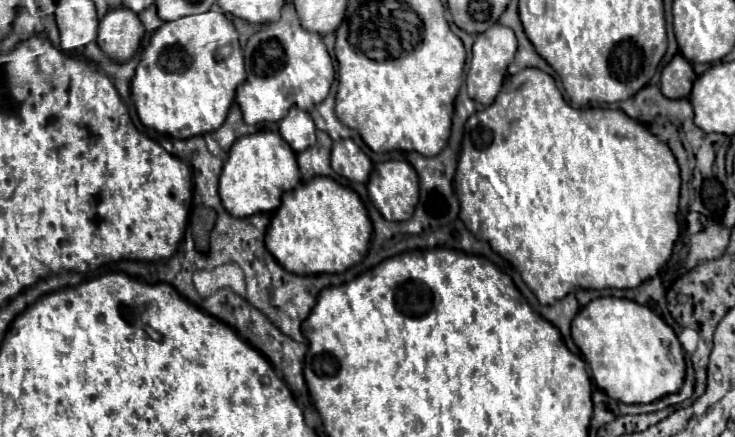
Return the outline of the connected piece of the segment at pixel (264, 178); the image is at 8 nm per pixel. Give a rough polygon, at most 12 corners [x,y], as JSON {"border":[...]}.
{"border":[[276,132],[242,136],[220,176],[238,218],[274,212],[300,184]]}

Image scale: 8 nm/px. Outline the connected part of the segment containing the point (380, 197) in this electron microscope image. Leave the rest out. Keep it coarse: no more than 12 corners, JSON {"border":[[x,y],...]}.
{"border":[[404,160],[376,164],[368,194],[386,220],[408,220],[418,174]]}

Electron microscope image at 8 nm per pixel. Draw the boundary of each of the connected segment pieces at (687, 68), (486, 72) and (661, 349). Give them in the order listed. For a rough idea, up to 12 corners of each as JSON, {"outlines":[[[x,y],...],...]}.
{"outlines":[[[682,54],[662,70],[666,98],[688,98],[696,74]],[[494,24],[472,46],[468,94],[488,106],[514,60],[516,36]],[[596,298],[572,340],[610,398],[680,392],[674,330],[626,298]]]}

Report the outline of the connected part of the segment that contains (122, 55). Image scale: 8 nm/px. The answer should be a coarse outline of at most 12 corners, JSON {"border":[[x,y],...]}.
{"border":[[116,8],[100,20],[96,42],[114,62],[128,62],[144,26]]}

